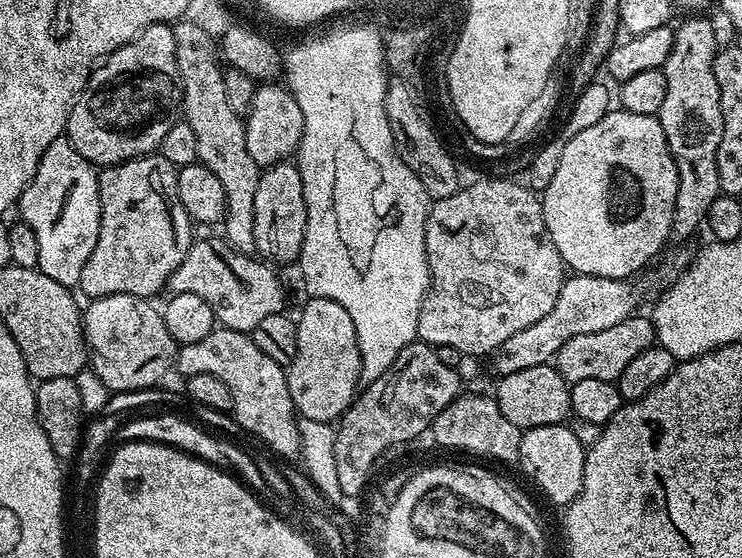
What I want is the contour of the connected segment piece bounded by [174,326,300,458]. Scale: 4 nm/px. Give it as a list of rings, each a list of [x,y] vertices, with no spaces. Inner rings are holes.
[[[217,326],[202,338],[202,342],[179,345],[174,360],[178,368],[180,364],[181,377],[214,374],[214,378],[219,378],[226,390],[230,390],[231,415],[245,432],[255,436],[281,458],[299,457],[298,413],[290,398],[285,365],[262,354],[249,333]]]

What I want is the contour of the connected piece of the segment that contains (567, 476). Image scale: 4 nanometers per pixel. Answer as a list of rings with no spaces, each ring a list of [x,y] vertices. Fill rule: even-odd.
[[[567,423],[555,424],[554,426],[534,426],[525,428],[520,433],[520,459],[519,467],[524,467],[524,472],[559,506],[571,504],[582,490],[582,478],[584,477],[584,453],[586,445],[574,438],[571,427]]]

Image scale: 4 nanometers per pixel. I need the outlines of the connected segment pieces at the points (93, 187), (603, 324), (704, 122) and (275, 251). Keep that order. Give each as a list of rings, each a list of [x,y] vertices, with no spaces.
[[[67,138],[50,142],[38,162],[32,181],[22,190],[18,201],[19,219],[34,230],[38,238],[38,267],[46,278],[75,289],[82,278],[82,266],[94,251],[100,229],[100,191],[98,172],[92,163]]]
[[[569,275],[564,281],[562,290],[558,290],[558,302],[550,314],[538,318],[538,322],[526,326],[526,330],[518,330],[518,334],[510,334],[502,346],[491,353],[492,368],[497,377],[514,374],[518,370],[526,370],[530,366],[542,366],[555,361],[558,350],[570,342],[570,338],[578,338],[578,334],[594,334],[597,330],[607,330],[609,326],[618,326],[628,316],[637,311],[636,308],[644,300],[644,288],[635,284],[635,279],[615,280],[614,278],[594,278],[593,276]]]
[[[692,14],[674,31],[674,46],[664,63],[666,74],[666,98],[659,110],[662,134],[666,134],[666,146],[676,163],[678,170],[678,198],[674,202],[674,222],[671,239],[688,240],[695,234],[696,228],[705,227],[710,206],[722,194],[718,186],[718,142],[722,142],[722,102],[718,90],[718,78],[714,78],[714,62],[718,55],[716,32],[707,20],[707,15]]]
[[[295,163],[272,164],[261,171],[258,190],[254,190],[254,252],[269,265],[295,265],[300,258],[306,230],[306,198],[302,194],[302,174]]]

